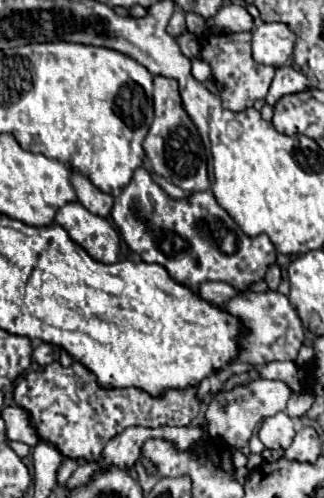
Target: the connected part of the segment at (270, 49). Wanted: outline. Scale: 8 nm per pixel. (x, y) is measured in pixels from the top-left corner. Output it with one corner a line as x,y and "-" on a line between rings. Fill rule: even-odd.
263,23
253,29
253,59
261,65
283,67
293,55
295,39
285,23

